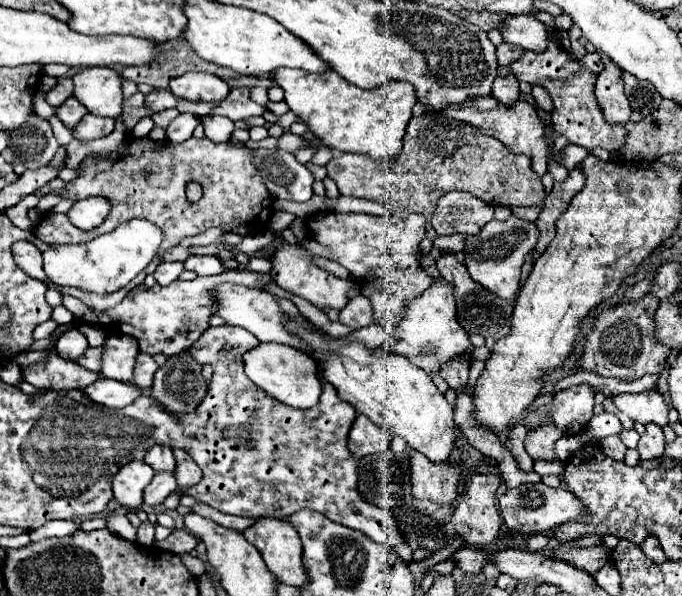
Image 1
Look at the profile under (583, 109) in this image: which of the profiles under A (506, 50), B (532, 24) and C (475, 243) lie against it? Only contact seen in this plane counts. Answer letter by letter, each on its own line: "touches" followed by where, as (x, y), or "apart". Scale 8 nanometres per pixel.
A: touches (516, 58)
B: touches (546, 42)
C: apart

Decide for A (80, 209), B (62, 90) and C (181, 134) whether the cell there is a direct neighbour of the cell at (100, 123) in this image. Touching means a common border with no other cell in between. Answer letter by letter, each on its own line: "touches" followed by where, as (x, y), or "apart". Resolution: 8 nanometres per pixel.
A: apart
B: apart
C: apart

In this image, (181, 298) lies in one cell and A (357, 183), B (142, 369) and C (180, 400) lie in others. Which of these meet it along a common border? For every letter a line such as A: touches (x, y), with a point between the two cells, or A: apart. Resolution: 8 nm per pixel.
A: apart
B: touches (147, 353)
C: touches (178, 353)

